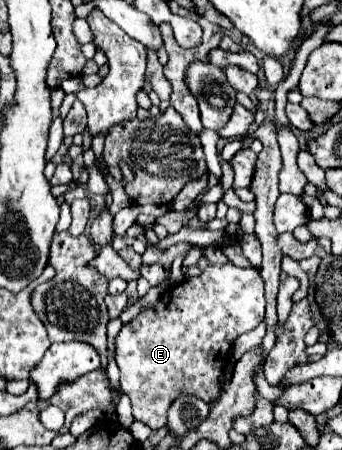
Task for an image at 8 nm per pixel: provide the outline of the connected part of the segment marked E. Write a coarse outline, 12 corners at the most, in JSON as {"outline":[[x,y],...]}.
{"outline":[[233,264],[169,288],[123,324],[133,418],[207,404],[233,340],[263,322],[259,272]]}

